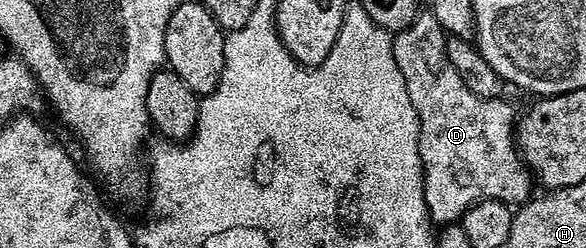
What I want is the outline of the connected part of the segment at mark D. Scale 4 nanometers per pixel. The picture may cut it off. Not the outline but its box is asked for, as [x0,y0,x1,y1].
[392,17,533,224]

